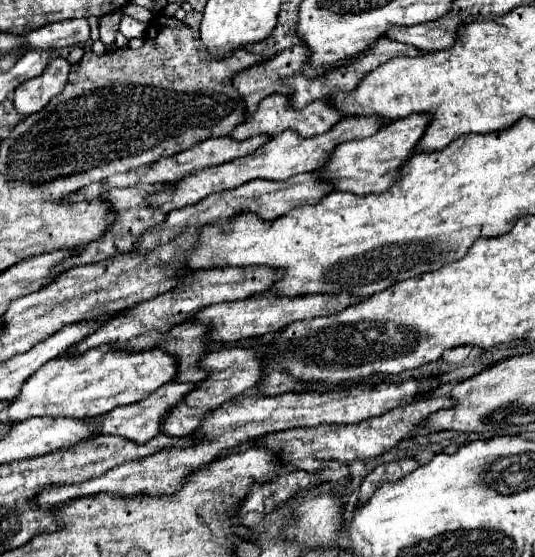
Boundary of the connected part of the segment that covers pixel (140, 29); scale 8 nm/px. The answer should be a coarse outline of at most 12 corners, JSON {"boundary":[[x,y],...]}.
{"boundary":[[123,16],[121,34],[128,40],[145,38],[148,24]]}

